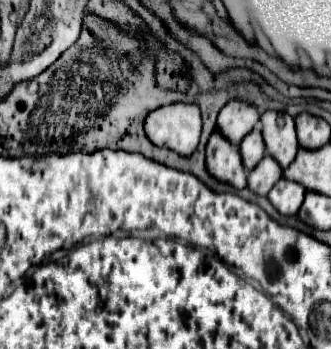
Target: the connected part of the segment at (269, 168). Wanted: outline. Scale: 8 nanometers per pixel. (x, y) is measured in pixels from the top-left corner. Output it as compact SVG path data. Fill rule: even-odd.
M264 155L262 161L248 173L248 187L258 195L268 195L274 183L282 179L282 167L270 155Z

